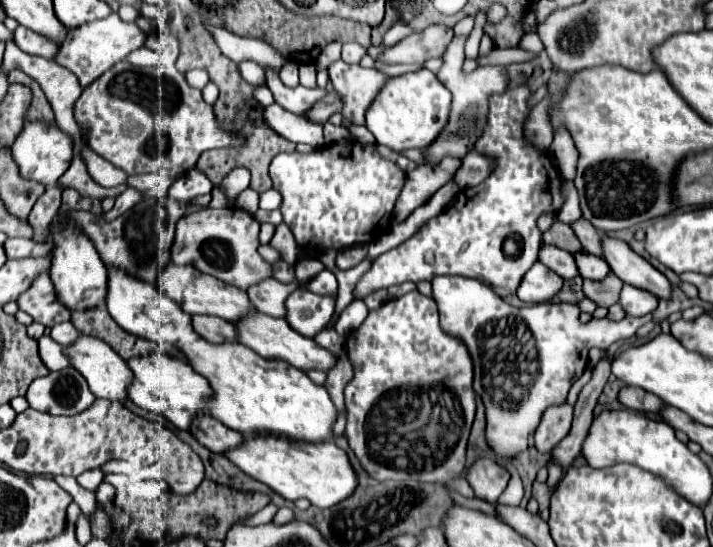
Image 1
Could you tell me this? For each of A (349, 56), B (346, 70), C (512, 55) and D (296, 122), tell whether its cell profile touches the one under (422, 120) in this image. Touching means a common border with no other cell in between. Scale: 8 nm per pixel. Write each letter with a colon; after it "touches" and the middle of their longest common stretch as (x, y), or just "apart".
A: apart
B: touches (373, 100)
C: apart
D: apart

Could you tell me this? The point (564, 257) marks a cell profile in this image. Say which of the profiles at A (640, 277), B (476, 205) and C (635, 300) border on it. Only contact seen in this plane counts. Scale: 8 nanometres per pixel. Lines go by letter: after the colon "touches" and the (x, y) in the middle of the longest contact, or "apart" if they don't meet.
A: apart
B: touches (538, 251)
C: apart

